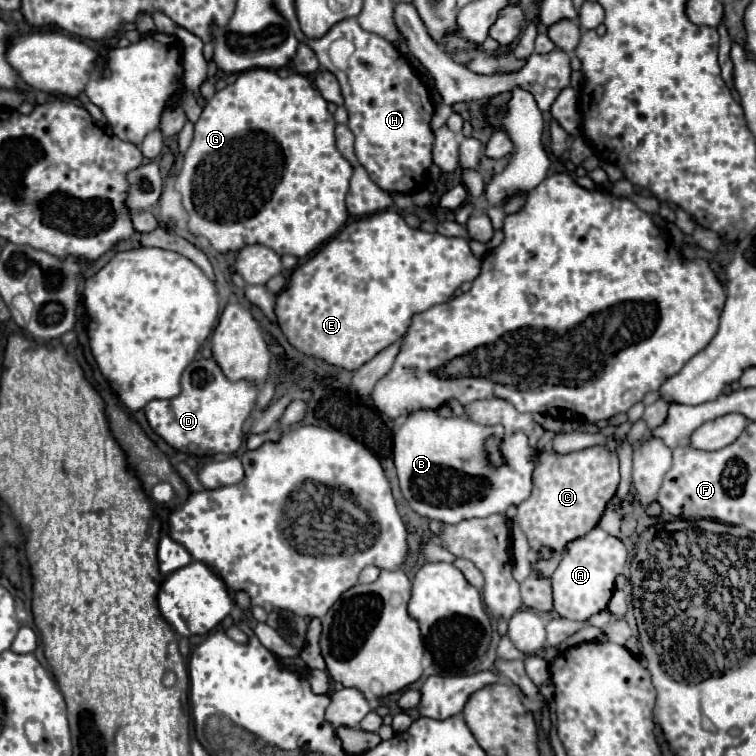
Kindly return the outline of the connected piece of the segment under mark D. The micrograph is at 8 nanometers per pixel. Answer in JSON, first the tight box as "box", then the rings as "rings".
{"box":[145,358,259,456],"rings":[[[197,358],[183,372],[181,394],[175,398],[169,398],[169,400],[151,400],[145,406],[145,416],[147,416],[153,432],[157,432],[169,446],[173,446],[179,452],[185,452],[191,456],[213,456],[217,452],[235,454],[245,440],[243,424],[255,410],[257,396],[259,396],[259,388],[255,382],[251,382],[251,380],[231,382],[213,358]]]}

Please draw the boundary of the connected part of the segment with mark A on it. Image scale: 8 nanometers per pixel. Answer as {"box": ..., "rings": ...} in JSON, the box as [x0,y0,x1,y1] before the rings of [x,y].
{"box":[549,526,627,620],"rings":[[[599,526],[571,540],[557,570],[549,578],[553,590],[553,610],[569,620],[589,620],[593,614],[605,610],[615,590],[615,578],[625,570],[625,564],[627,548],[623,538],[603,532]]]}

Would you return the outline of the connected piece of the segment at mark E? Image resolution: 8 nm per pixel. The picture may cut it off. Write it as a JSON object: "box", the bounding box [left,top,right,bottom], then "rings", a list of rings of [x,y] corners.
{"box":[275,210,481,370],"rings":[[[383,210],[349,222],[305,264],[297,266],[287,288],[277,296],[275,314],[289,344],[297,350],[337,368],[357,370],[381,350],[403,338],[415,314],[447,302],[463,282],[473,282],[479,270],[481,260],[473,256],[467,240],[411,228],[401,214]]]}

